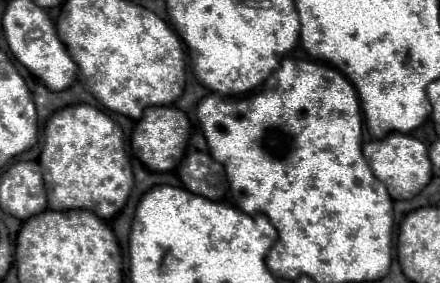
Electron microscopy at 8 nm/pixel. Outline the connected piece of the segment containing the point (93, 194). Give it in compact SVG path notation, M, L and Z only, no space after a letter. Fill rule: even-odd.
M68 105L64 109L58 109L44 129L46 141L40 153L40 167L44 173L44 186L48 200L48 207L54 211L66 211L66 209L88 209L100 219L114 217L128 201L130 189L134 185L132 165L124 151L124 135L116 121L112 121L106 113L92 105Z

